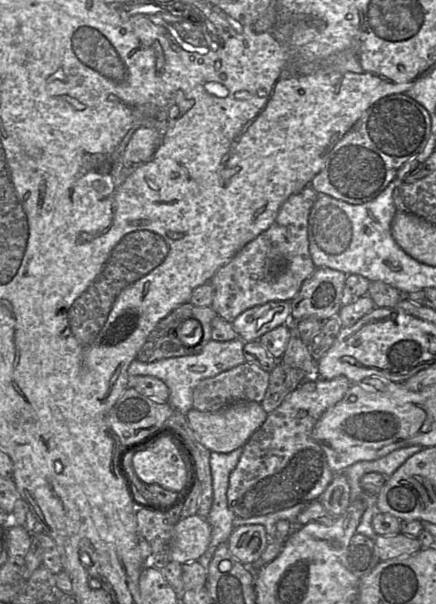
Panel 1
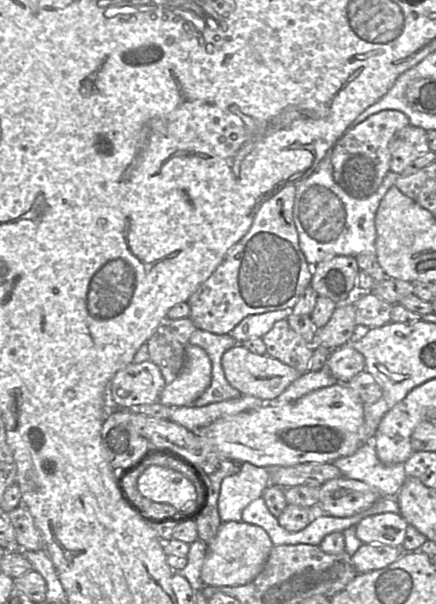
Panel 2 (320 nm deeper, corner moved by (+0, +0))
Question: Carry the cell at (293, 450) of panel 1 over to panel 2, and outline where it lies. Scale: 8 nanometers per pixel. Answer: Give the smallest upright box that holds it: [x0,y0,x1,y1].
[326,342,365,383]

